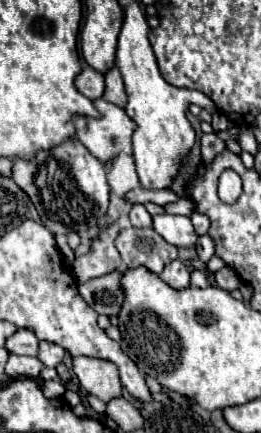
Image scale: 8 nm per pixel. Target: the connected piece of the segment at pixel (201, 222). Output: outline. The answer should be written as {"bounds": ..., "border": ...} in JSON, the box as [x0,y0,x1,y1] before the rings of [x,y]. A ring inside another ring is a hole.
{"bounds":[191,214,211,236],"border":[[[193,214],[193,216],[191,216],[191,220],[193,220],[195,232],[197,232],[199,236],[203,236],[203,234],[207,234],[207,232],[209,232],[211,222],[207,220],[207,216],[203,216],[203,214]]]}

